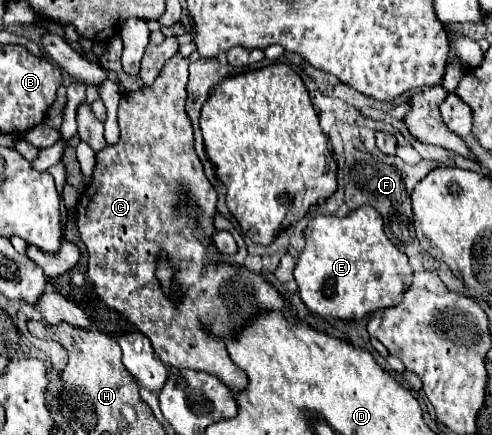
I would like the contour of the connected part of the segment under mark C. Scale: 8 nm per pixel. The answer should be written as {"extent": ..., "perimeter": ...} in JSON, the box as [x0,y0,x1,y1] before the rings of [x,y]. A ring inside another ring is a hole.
{"extent":[76,54,294,392],"perimeter":[[[174,54],[160,70],[158,78],[154,80],[154,84],[150,86],[142,86],[140,90],[136,92],[128,92],[122,96],[120,100],[120,106],[118,106],[118,124],[120,124],[120,140],[118,144],[110,146],[110,148],[104,148],[98,152],[98,164],[96,164],[96,170],[94,170],[94,178],[92,178],[92,184],[82,192],[80,196],[80,202],[76,206],[78,210],[78,232],[80,232],[80,240],[86,244],[86,250],[88,250],[88,276],[90,280],[94,282],[94,288],[98,292],[98,296],[114,310],[122,312],[144,336],[148,336],[148,340],[152,342],[152,348],[156,352],[156,356],[166,364],[166,366],[176,366],[176,368],[190,368],[190,370],[204,370],[212,376],[216,376],[218,380],[222,380],[222,384],[228,384],[228,388],[240,392],[246,384],[246,378],[244,374],[230,362],[230,356],[224,348],[224,336],[234,336],[240,326],[244,324],[244,320],[248,320],[250,316],[254,316],[258,310],[276,310],[276,308],[282,308],[286,318],[288,320],[294,320],[294,312],[290,310],[290,306],[286,304],[286,300],[276,292],[274,286],[270,286],[262,276],[254,274],[254,272],[238,272],[234,270],[234,266],[230,264],[214,264],[214,256],[218,254],[218,250],[212,246],[210,242],[210,236],[214,234],[214,226],[212,226],[212,218],[216,214],[216,192],[212,188],[212,184],[208,182],[206,174],[204,174],[204,168],[202,168],[202,162],[194,150],[194,136],[192,136],[192,124],[186,116],[186,110],[184,110],[184,102],[186,102],[186,82],[188,82],[188,58],[180,56],[180,54]],[[158,250],[166,250],[170,256],[178,256],[178,280],[182,282],[182,292],[184,296],[180,298],[180,306],[176,308],[170,300],[170,296],[164,296],[154,272],[156,272],[156,252]]]}

